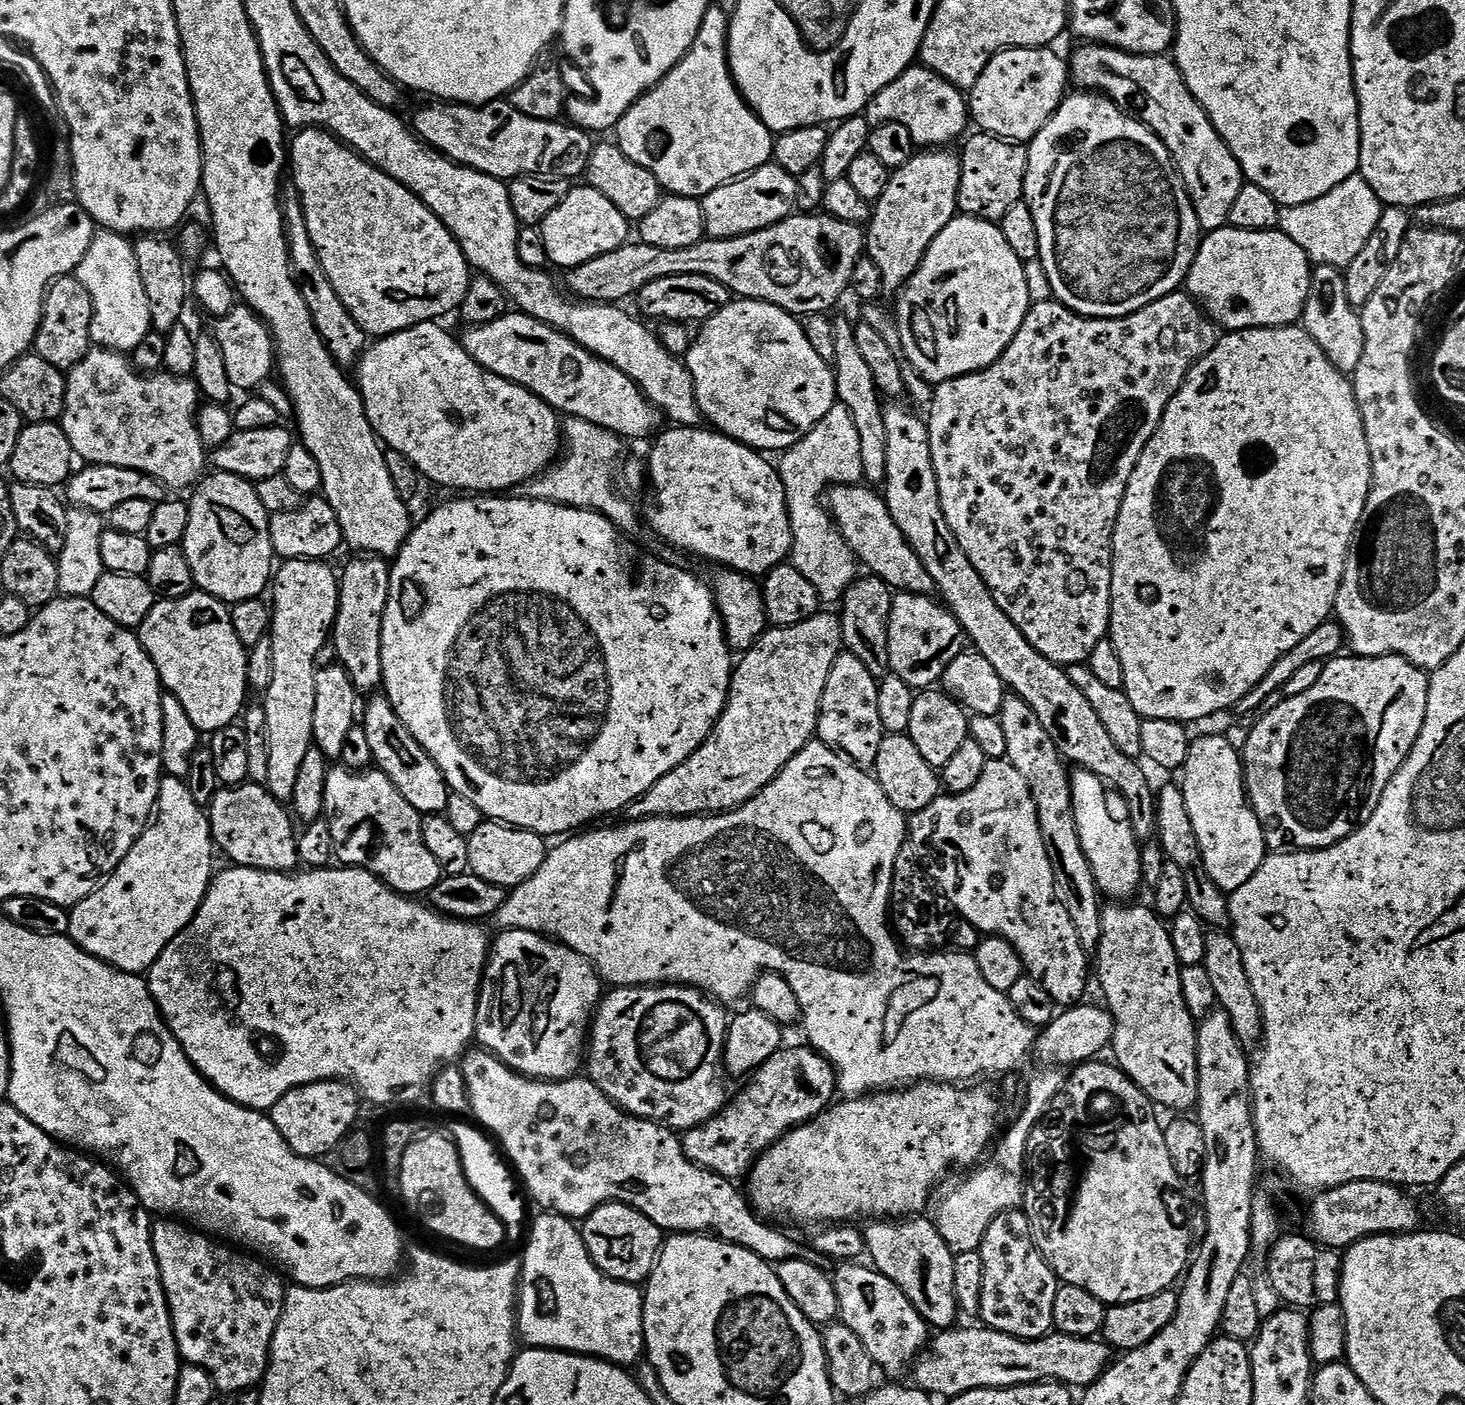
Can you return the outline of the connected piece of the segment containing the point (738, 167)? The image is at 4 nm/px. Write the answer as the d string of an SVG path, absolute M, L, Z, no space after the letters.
M719 6L709 8L705 17L702 18L701 28L698 30L697 37L694 38L692 48L680 59L678 66L674 66L674 70L670 70L666 74L666 78L662 78L662 82L658 82L642 98L638 98L638 102L634 106L630 106L630 110L618 121L614 129L614 142L622 150L622 154L626 154L626 158L630 158L630 162L634 162L638 166L650 170L650 174L654 174L654 178L658 178L660 187L665 193L674 196L695 196L702 198L706 194L718 190L718 186L728 184L731 180L737 180L738 177L745 176L747 172L758 170L763 164L769 163L772 160L774 134L758 119L754 114L754 110L744 101L744 96L736 88L732 71L728 65L729 19L729 13L727 11L723 12Z

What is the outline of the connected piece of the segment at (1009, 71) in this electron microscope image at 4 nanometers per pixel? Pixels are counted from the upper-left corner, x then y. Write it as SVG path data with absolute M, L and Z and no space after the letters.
M1055 47L1047 48L1006 48L989 60L986 70L978 78L978 82L967 97L970 109L970 120L981 132L989 132L991 136L997 136L1003 140L1017 142L1031 142L1035 136L1050 122L1050 118L1058 110L1063 102L1066 89L1070 84L1070 64L1056 53Z

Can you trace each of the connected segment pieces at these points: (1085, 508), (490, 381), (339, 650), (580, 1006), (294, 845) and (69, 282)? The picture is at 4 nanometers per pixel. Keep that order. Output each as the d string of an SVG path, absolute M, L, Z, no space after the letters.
M1184 290L1158 298L1150 302L1150 306L1117 320L1093 320L1079 316L1055 299L1047 299L1041 304L1040 301L1033 303L1010 346L1006 346L1004 353L989 368L935 385L926 408L926 423L942 514L954 538L958 538L958 546L962 546L974 570L978 570L982 582L986 582L996 597L996 605L1008 615L1014 626L1018 626L1018 630L1022 630L1030 646L1056 664L1067 666L1087 664L1090 654L1094 654L1094 646L1109 635L1112 627L1112 526L1118 518L1126 486L1138 466L1142 450L1160 425L1172 395L1182 386L1188 371L1216 345L1218 328Z
M440 322L419 324L413 328L396 332L392 336L377 339L360 357L358 387L360 396L364 399L364 409L370 426L391 451L406 454L406 458L410 458L410 462L414 462L414 466L425 481L433 480L434 483L441 484L444 488L461 488L461 493L464 494L504 494L509 490L516 490L519 484L527 485L553 467L562 448L561 417L555 408L551 408L545 400L538 398L530 390L523 388L521 384L510 382L506 378L486 370L478 362L474 362L474 358L470 358L470 354L464 349L463 343L457 337L455 340L442 325L443 323Z
M371 554L352 558L339 573L340 601L336 623L332 626L331 647L336 647L335 659L346 670L357 693L372 692L384 683L382 670L382 622L390 590L390 564L387 559Z
M509 928L501 931L501 936L491 941L488 953L488 965L484 967L484 978L480 982L480 1000L476 1004L476 1034L475 1039L481 1040L483 1047L499 1058L509 1068L520 1072L524 1076L530 1076L533 1080L566 1080L577 1075L581 1071L582 1057L586 1052L586 1041L590 1036L590 1025L594 1019L594 1013L602 999L602 981L595 968L585 956L578 955L574 949L566 948L563 944L547 936L541 936L539 932L527 932L517 928Z
M252 783L221 787L212 797L207 814L212 823L215 847L219 851L221 848L232 859L229 861L241 868L291 872L301 863L298 832L292 829L293 817L281 801L273 798L263 783Z
M75 275L62 276L59 280L53 280L47 294L44 295L44 313L40 319L40 328L36 332L35 355L46 358L46 362L50 362L50 366L58 366L62 370L74 367L78 362L82 362L82 358L86 358L86 354L93 347L90 334L91 325L92 299L90 298L90 290L86 290L86 286L82 286L82 282L78 282Z

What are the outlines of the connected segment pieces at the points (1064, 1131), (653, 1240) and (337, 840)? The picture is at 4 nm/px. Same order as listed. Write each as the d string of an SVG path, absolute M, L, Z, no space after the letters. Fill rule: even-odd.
M1085 1062L1071 1069L1072 1077L1069 1080L1067 1077L1060 1093L1053 1098L1051 1109L1046 1116L1046 1122L1037 1124L1036 1129L1030 1134L1026 1157L1026 1187L1022 1208L1028 1214L1028 1221L1032 1227L1032 1236L1036 1239L1038 1247L1040 1247L1040 1253L1044 1255L1050 1267L1055 1270L1057 1277L1065 1284L1073 1284L1090 1294L1094 1294L1094 1298L1101 1300L1105 1306L1111 1306L1114 1304L1138 1302L1142 1298L1150 1298L1154 1294L1162 1294L1169 1291L1185 1275L1190 1263L1190 1253L1194 1248L1194 1241L1188 1235L1187 1227L1180 1225L1179 1228L1176 1225L1176 1220L1172 1217L1172 1212L1168 1209L1167 1202L1164 1201L1164 1192L1178 1191L1182 1187L1182 1181L1174 1168L1174 1163L1171 1162L1170 1153L1166 1148L1164 1128L1161 1122L1159 1124L1156 1121L1157 1109L1152 1101L1149 1100L1148 1095L1125 1072L1121 1072L1115 1063L1100 1063ZM1060 1148L1064 1151L1064 1156L1068 1159L1069 1166L1076 1171L1072 1176L1073 1182L1076 1183L1072 1188L1072 1192L1051 1192L1050 1189L1044 1188L1047 1184L1052 1184L1056 1180L1055 1172L1060 1168ZM1060 1204L1072 1204L1068 1208L1068 1217L1065 1220L1063 1220L1064 1208Z
M603 1204L585 1216L582 1231L586 1250L600 1272L612 1280L627 1284L643 1285L652 1275L660 1250L664 1247L665 1233L646 1214L628 1204Z
M336 766L331 769L326 778L326 794L324 795L324 814L323 819L327 821L330 834L334 838L334 856L341 865L349 868L365 868L368 872L372 872L380 879L383 884L387 884L389 888L393 888L396 892L403 892L406 896L413 898L419 897L421 894L427 894L442 879L442 873L438 866L438 861L434 858L434 854L430 854L430 850L426 850L426 846L422 842L422 819L421 813L414 810L414 806L410 806L410 802L406 802L406 798L402 798L402 794L394 786L394 782L390 782L390 778L386 778L386 774L379 770L353 770L343 766Z

